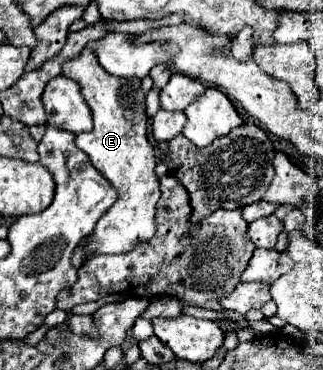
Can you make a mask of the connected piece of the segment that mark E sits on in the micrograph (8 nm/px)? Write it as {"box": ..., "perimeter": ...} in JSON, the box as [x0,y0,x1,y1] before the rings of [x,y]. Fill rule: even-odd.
{"box":[63,47,159,263],"perimeter":[[[85,47],[79,57],[71,59],[63,67],[63,75],[75,79],[81,85],[81,93],[93,113],[93,129],[89,133],[79,133],[75,137],[75,145],[89,155],[93,167],[117,189],[117,201],[109,207],[103,219],[95,225],[93,233],[87,237],[87,245],[81,247],[83,263],[93,255],[101,253],[127,253],[135,245],[149,241],[155,235],[155,205],[159,201],[159,179],[155,175],[155,151],[147,141],[147,115],[145,115],[145,93],[141,91],[139,79],[117,79],[107,71],[101,71],[95,54]]]}

